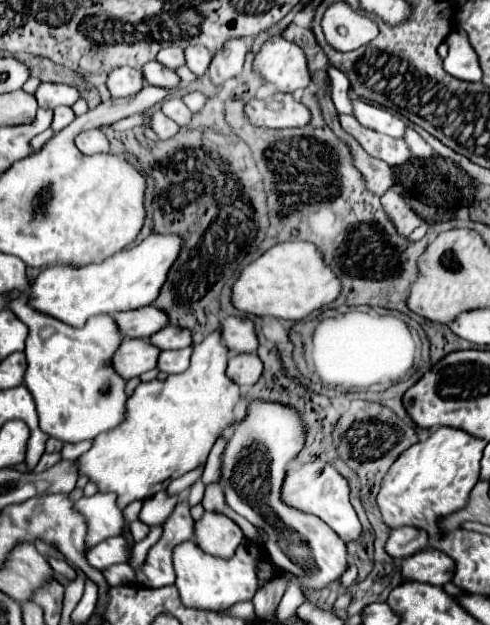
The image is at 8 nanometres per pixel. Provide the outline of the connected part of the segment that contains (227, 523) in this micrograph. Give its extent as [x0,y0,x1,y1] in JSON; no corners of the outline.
[194,513,242,559]

